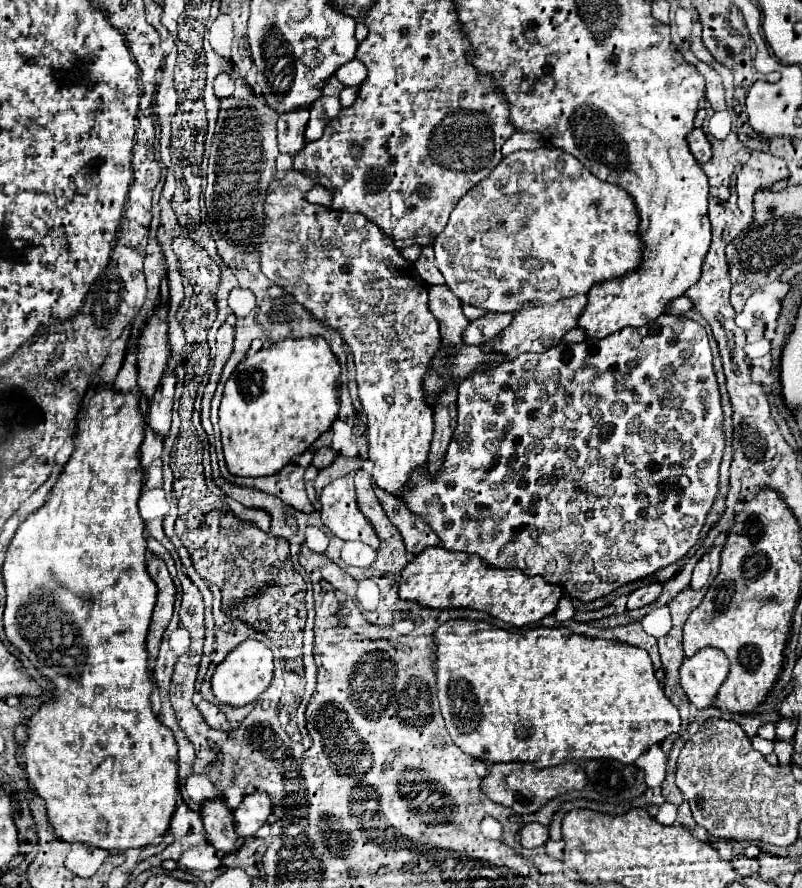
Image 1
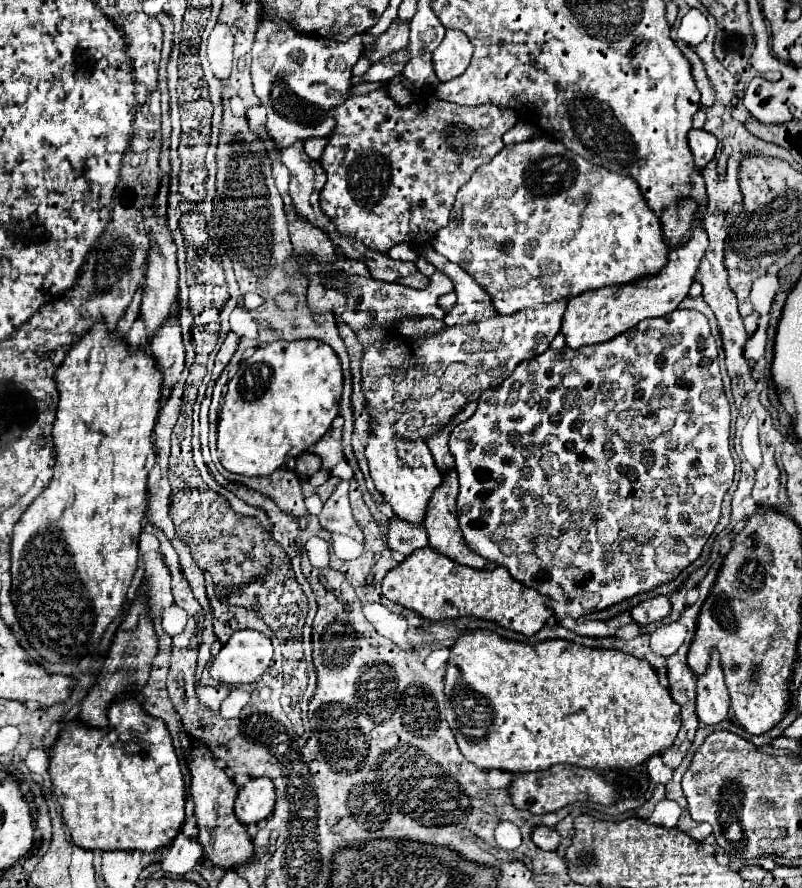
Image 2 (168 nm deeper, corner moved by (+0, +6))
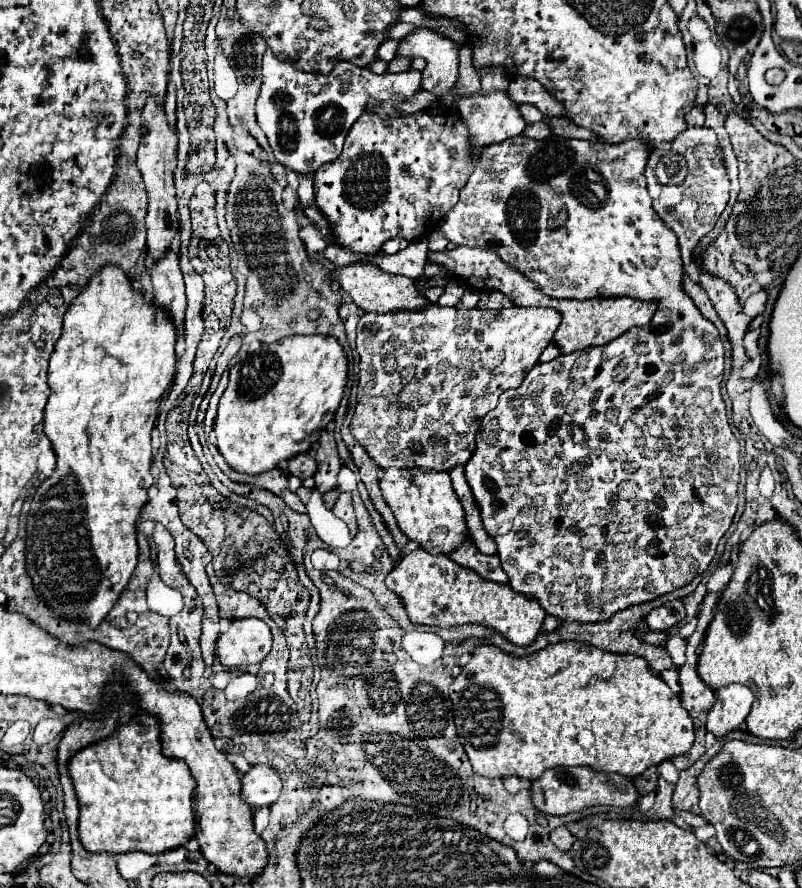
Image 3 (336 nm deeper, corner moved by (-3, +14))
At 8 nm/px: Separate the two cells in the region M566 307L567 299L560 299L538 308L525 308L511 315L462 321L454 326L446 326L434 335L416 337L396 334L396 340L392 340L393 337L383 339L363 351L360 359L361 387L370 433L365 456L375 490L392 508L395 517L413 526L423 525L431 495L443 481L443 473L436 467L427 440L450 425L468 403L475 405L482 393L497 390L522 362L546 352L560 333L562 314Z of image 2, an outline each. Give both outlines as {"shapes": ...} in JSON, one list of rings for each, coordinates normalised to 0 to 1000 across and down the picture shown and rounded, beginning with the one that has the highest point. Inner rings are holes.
{"shapes":[[[[707,337],[693,338],[691,341],[676,342],[671,347],[655,347],[637,355],[616,355],[612,358],[595,359],[591,361],[576,361],[569,364],[566,367],[556,367],[541,377],[517,377],[506,378],[494,376],[496,381],[489,383],[490,380],[466,385],[465,390],[453,395],[451,403],[449,404],[450,418],[450,436],[451,445],[454,446],[454,461],[456,461],[459,472],[459,484],[463,490],[469,492],[496,492],[509,497],[532,497],[537,491],[545,489],[552,481],[561,479],[561,475],[570,470],[571,465],[577,459],[582,458],[584,454],[592,456],[599,448],[600,444],[607,439],[620,439],[631,425],[640,421],[641,416],[645,414],[651,408],[670,403],[671,400],[677,399],[685,393],[688,383],[698,375],[702,364],[701,354],[706,350]]],[[[460,490],[455,506],[460,534],[475,562],[489,572],[493,582],[515,592],[527,591],[537,557],[552,542],[532,497],[509,497],[496,492],[469,492]]]]}

